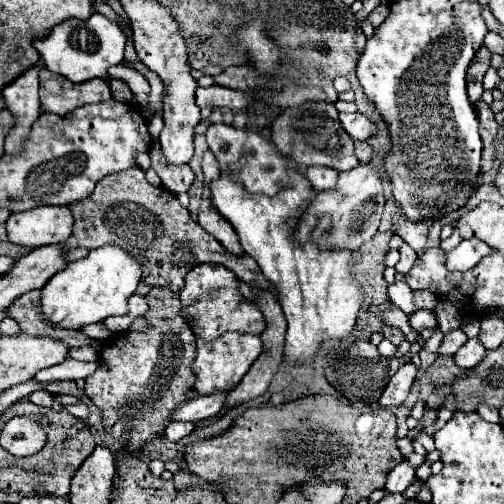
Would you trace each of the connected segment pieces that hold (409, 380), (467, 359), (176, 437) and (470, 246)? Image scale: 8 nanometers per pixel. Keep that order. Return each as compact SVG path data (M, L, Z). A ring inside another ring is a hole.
M404 363L396 373L394 377L390 379L390 383L386 385L382 397L380 397L380 405L382 407L394 407L394 405L400 405L404 403L404 399L408 397L410 393L410 387L416 379L418 369L414 363Z
M468 339L468 343L464 347L458 349L458 353L454 355L454 363L462 369L470 369L474 365L478 365L486 355L486 349L480 345L478 339Z
M172 421L170 425L168 425L168 429L166 429L166 433L164 433L164 437L166 439L170 439L170 441L180 441L182 437L186 437L186 435L190 435L192 433L192 429L194 429L194 423L180 423L180 421Z
M464 239L456 249L446 253L446 267L450 271L468 271L474 265L478 265L478 261L482 257L488 257L492 253L494 253L494 249L488 247L482 241L478 241L478 239Z

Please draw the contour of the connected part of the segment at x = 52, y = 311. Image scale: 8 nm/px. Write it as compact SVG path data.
M116 245L90 251L86 259L72 261L42 287L44 319L60 329L80 331L84 325L102 323L110 315L128 315L128 299L140 283L140 263Z

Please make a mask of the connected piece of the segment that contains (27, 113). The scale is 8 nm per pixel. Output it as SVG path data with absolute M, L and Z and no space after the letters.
M34 65L2 89L2 97L6 99L6 105L16 119L14 129L6 137L6 153L18 153L22 149L22 143L26 141L32 123L40 117L38 71L40 65Z

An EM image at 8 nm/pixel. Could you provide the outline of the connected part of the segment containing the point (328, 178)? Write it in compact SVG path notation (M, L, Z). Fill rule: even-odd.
M312 165L312 167L306 169L306 177L314 185L316 191L324 191L324 189L330 189L336 183L338 173L332 171L332 169L324 169L320 165L316 165L316 167Z

